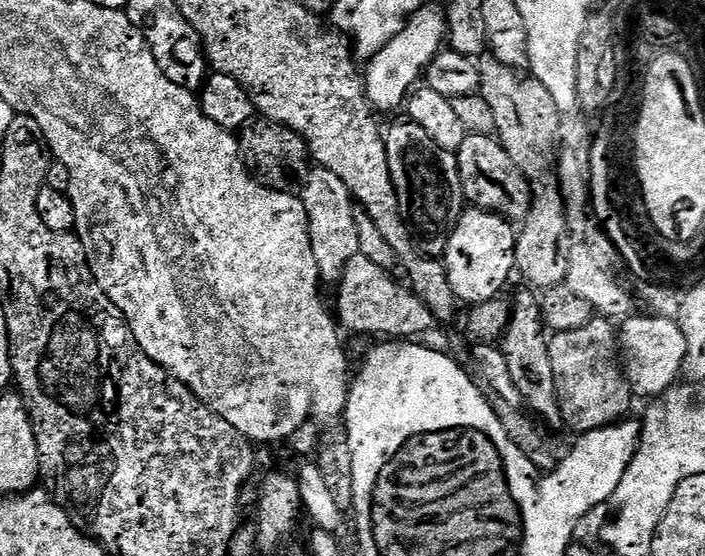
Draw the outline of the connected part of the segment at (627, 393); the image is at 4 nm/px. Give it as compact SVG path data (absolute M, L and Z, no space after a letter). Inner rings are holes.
M591 318L585 325L580 326L577 329L572 329L569 332L557 332L548 340L548 362L552 368L552 378L555 384L556 390L556 406L558 409L559 419L564 419L564 424L569 428L573 434L583 434L585 432L596 431L599 428L604 428L608 425L614 425L617 422L623 421L624 416L628 412L628 407L631 406L632 400L634 401L634 393L631 388L628 387L627 379L622 371L621 361L618 359L618 332L614 327L612 328L613 321L608 318Z

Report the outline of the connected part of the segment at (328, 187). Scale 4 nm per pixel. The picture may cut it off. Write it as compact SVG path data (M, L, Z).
M316 166L309 171L308 178L304 181L302 205L304 217L308 219L308 243L315 271L319 275L321 272L326 279L335 281L350 258L357 256L360 250L358 223L352 217L353 201L341 180L330 174L330 170Z

